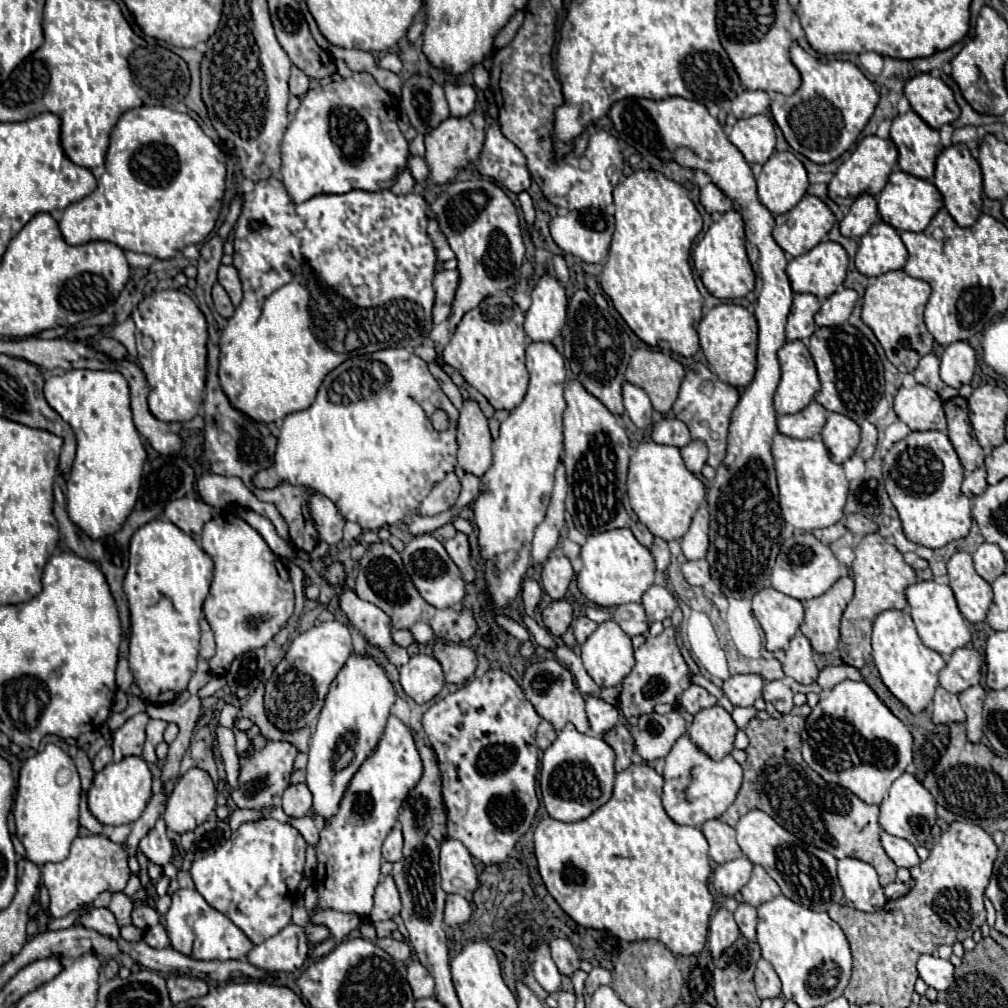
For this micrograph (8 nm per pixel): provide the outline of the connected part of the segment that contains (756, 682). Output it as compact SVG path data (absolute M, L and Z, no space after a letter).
M736 674L722 684L722 692L734 706L752 706L760 696L764 680L758 674Z

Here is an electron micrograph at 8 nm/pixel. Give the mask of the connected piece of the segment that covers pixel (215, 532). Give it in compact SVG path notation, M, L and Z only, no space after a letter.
M220 512L204 526L202 548L214 562L214 580L204 602L204 616L216 636L216 654L210 660L210 670L224 674L234 658L248 650L264 648L288 624L294 614L294 586L284 562L234 512Z

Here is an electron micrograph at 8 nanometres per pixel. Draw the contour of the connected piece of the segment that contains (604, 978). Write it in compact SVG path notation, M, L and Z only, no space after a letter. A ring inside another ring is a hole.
M592 968L592 972L586 978L586 992L592 994L598 986L610 984L610 982L612 982L612 978L610 978L610 972L606 968Z

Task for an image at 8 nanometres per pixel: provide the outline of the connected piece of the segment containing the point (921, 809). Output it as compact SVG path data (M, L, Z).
M902 774L892 786L888 798L880 804L880 826L896 836L908 840L912 846L924 846L926 840L930 838L930 830L936 824L936 800L932 794L912 776L912 774Z

